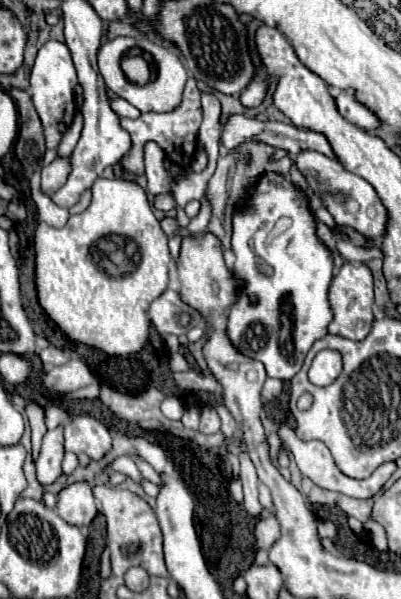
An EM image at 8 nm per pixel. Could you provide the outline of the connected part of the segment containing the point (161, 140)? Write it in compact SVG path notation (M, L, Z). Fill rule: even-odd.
M188 78L186 82L186 88L184 88L184 96L182 96L182 102L176 106L176 110L170 110L170 112L148 112L148 114L142 114L140 118L136 120L130 120L130 118L122 118L122 128L128 130L128 134L132 136L132 148L130 152L124 156L124 160L120 162L120 174L118 176L124 176L124 178L136 178L136 174L142 174L144 172L144 162L142 162L142 146L144 142L148 140L156 140L166 156L180 164L180 166L188 166L190 164L190 158L194 154L194 144L196 144L196 136L198 136L198 126L202 124L202 106L200 106L200 92L196 88L196 80L194 78Z

